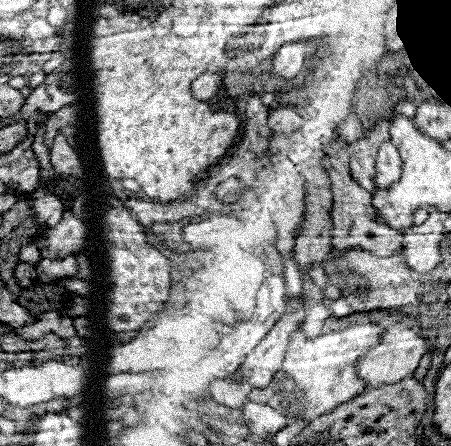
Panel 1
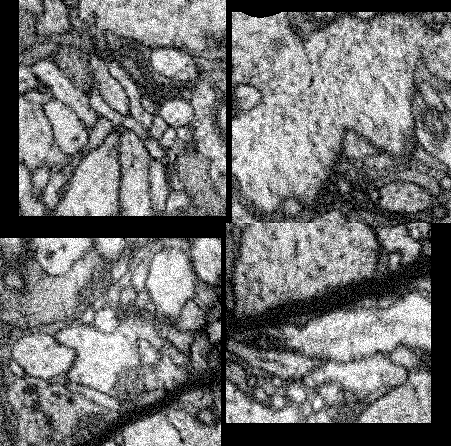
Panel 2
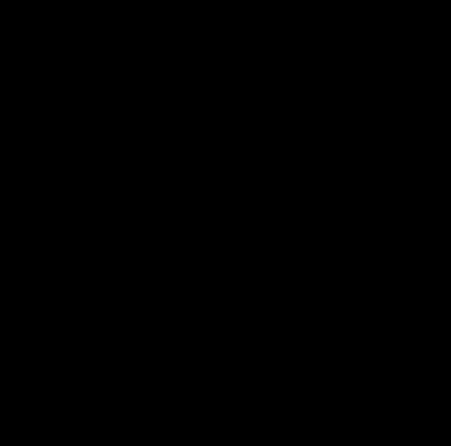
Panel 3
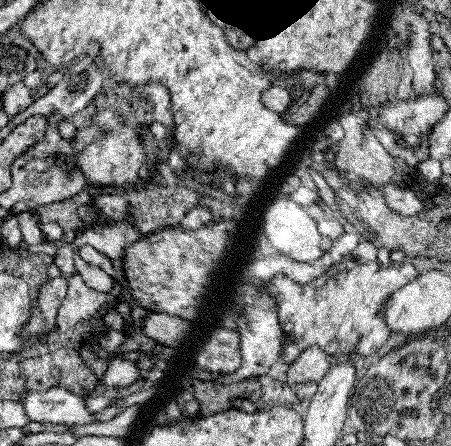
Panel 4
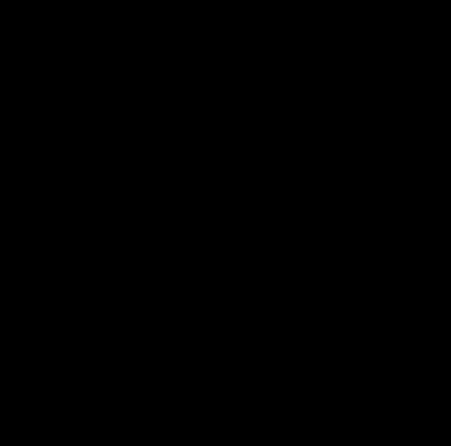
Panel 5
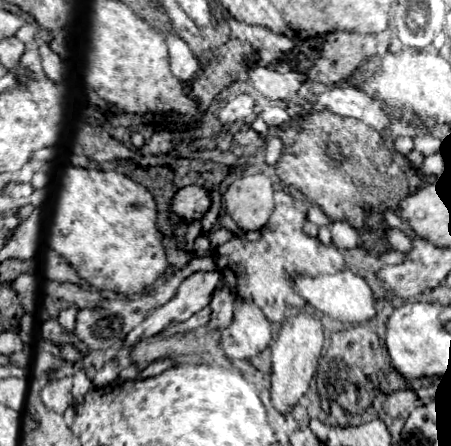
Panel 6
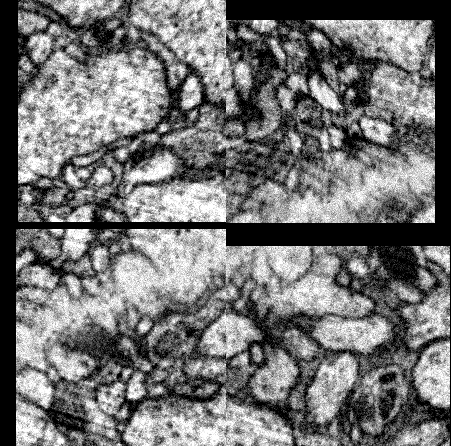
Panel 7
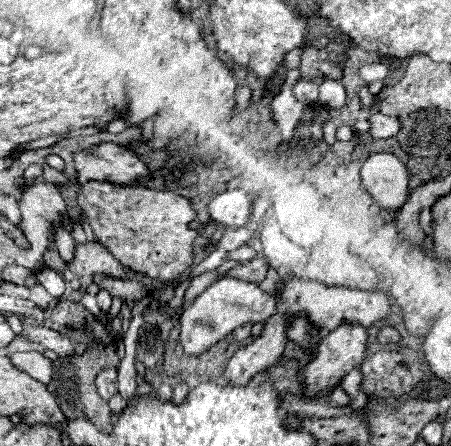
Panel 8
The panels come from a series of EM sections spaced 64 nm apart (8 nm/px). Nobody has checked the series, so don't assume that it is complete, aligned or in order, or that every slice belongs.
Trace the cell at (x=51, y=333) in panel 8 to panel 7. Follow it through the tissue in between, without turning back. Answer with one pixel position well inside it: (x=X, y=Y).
(x=74, y=364)

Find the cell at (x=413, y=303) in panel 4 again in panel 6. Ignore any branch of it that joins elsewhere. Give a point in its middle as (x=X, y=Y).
(x=347, y=298)

